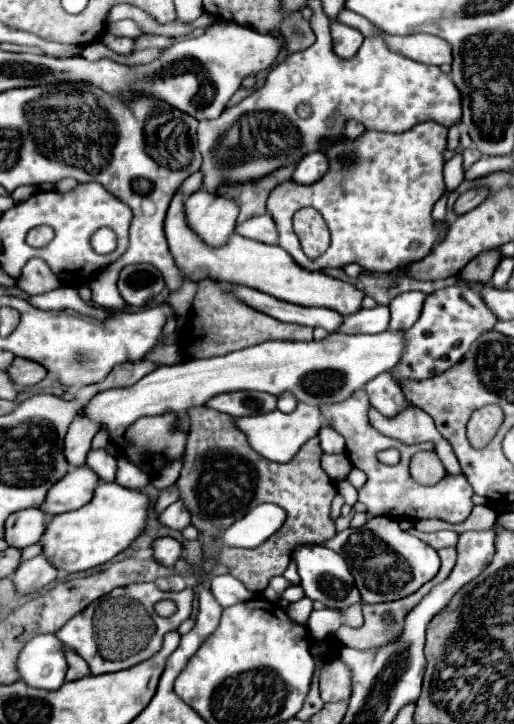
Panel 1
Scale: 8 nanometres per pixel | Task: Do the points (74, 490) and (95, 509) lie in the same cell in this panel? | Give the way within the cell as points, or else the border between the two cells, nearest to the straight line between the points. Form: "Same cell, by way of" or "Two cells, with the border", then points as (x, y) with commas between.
Two cells, with the border (49, 519), (58, 514), (78, 510), (78, 508), (85, 506), (87, 501), (92, 499), (94, 490), (99, 483)

